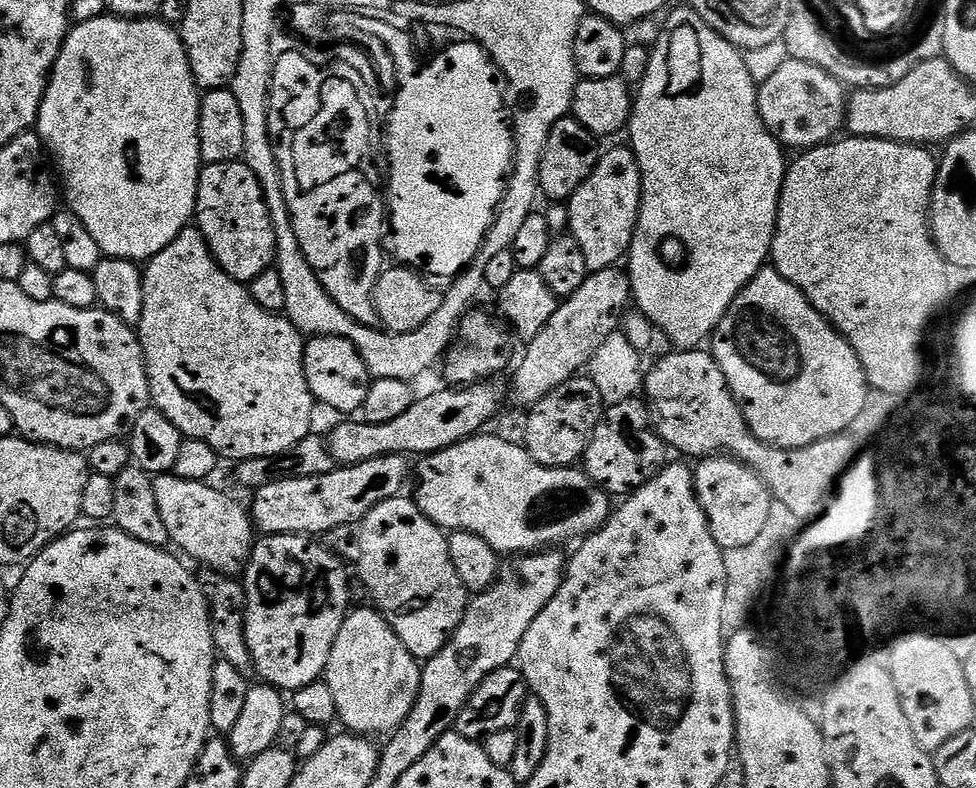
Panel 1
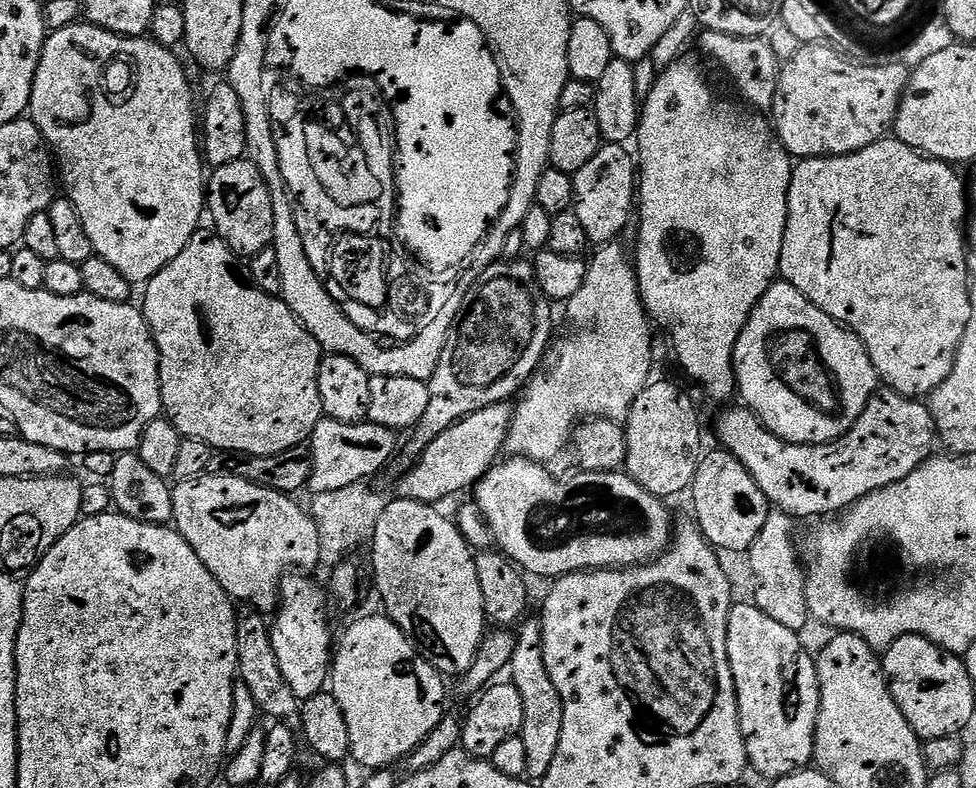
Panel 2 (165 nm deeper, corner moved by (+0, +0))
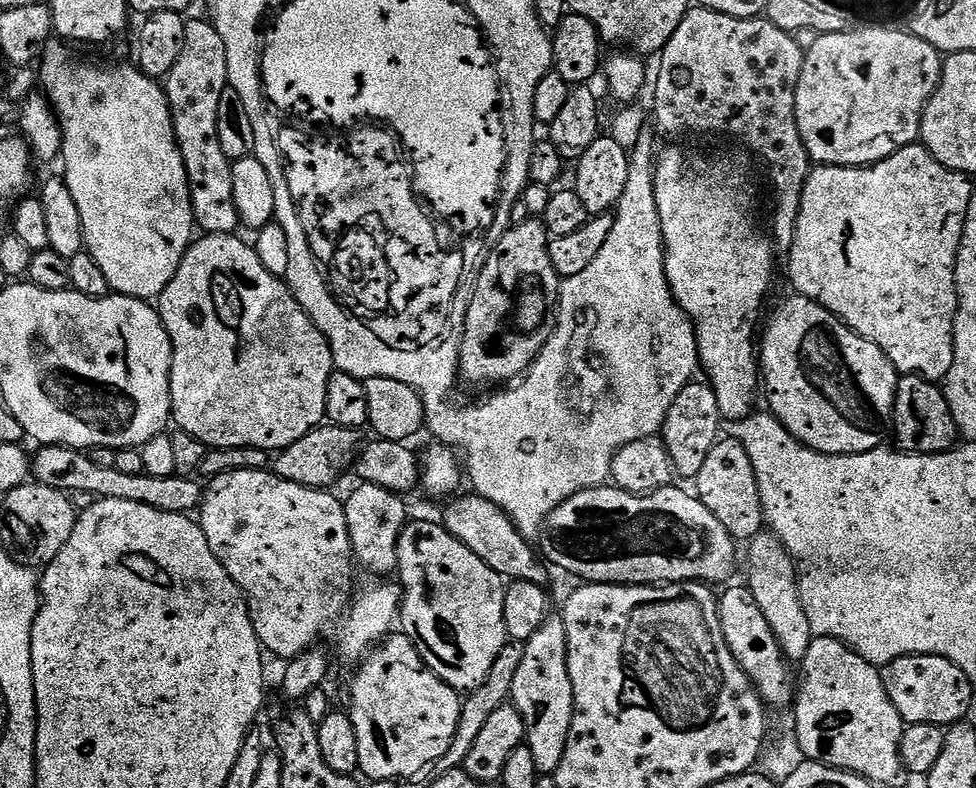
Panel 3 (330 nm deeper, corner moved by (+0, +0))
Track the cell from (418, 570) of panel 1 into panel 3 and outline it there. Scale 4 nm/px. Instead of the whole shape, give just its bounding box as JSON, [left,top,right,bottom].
[396,520,509,694]

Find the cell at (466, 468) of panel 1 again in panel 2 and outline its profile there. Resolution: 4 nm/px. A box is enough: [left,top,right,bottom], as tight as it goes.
[474,456,674,578]

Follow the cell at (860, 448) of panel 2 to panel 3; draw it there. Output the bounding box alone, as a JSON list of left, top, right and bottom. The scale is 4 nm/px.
[890,376,958,456]

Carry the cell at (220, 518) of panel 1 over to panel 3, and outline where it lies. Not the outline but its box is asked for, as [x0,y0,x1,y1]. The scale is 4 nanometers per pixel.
[198,468,402,665]

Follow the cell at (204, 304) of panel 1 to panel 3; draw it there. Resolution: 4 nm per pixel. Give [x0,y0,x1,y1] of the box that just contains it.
[158,232,334,454]

